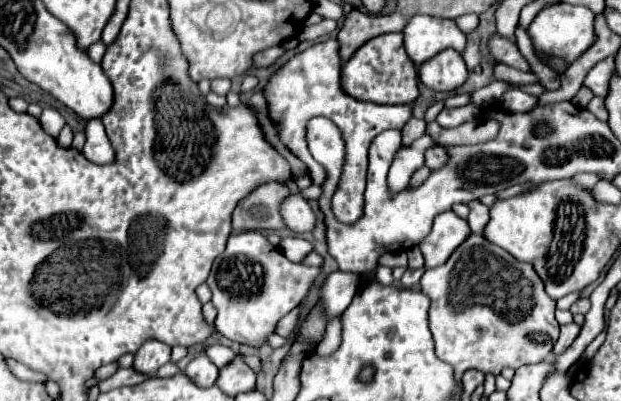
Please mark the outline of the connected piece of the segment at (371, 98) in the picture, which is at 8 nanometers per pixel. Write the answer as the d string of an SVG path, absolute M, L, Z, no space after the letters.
M381 34L365 42L341 66L343 92L373 104L411 104L419 96L417 70L403 50L401 34Z

